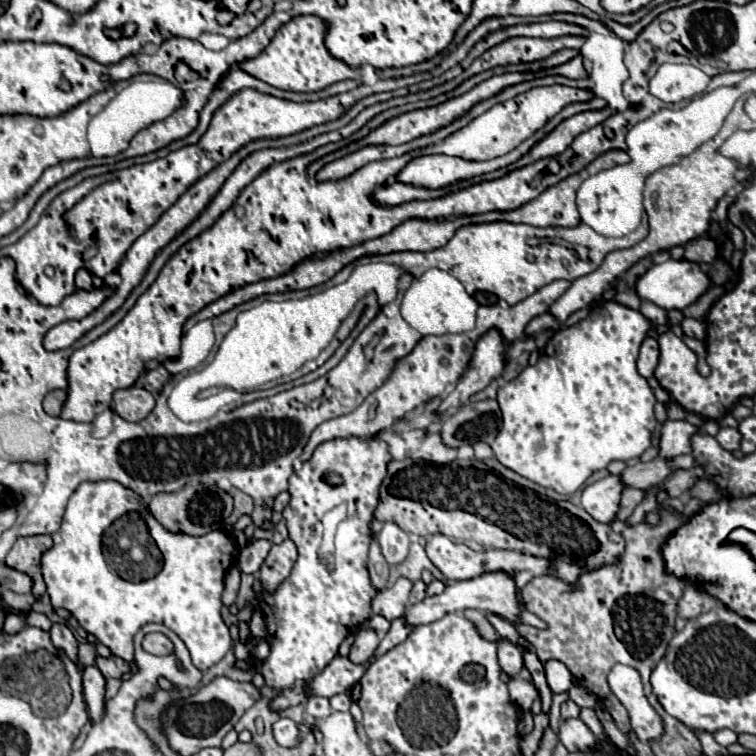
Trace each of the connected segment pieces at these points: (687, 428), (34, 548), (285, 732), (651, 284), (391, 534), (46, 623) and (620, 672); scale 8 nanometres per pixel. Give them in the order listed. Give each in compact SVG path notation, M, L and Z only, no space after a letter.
M686 420L664 422L660 436L660 456L674 458L678 454L688 454L688 440L692 438L692 432L698 432L698 428Z
M26 536L18 538L12 550L6 554L6 566L20 570L28 574L34 584L42 582L42 570L40 570L40 556L52 546L50 536Z
M278 718L272 726L272 732L280 746L296 746L300 742L300 730L290 718Z
M666 260L662 264L654 264L652 268L648 268L634 284L636 296L640 300L652 302L664 310L682 310L686 306L690 306L692 302L698 300L700 294L704 294L710 286L708 274L700 268L700 264L684 264L684 260Z
M386 522L382 532L378 534L378 542L382 546L382 554L388 560L388 564L400 564L408 556L410 548L410 534L404 532L394 522Z
M30 610L30 612L26 614L26 622L28 622L30 626L42 628L42 630L50 630L50 626L52 626L52 622L50 622L50 620L48 620L44 614L34 612L34 610Z
M616 664L608 674L608 684L614 696L626 706L632 720L632 730L638 738L648 742L660 736L660 716L656 716L656 710L648 704L638 672L630 666Z

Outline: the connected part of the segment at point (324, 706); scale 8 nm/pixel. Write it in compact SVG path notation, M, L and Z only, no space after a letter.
M314 696L312 700L306 702L306 712L308 712L310 716L314 716L314 718L324 718L324 716L328 716L328 714L332 712L332 708L330 708L328 698Z

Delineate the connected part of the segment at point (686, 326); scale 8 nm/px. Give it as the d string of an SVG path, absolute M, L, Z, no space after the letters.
M684 318L684 320L680 322L680 328L682 328L682 332L684 332L686 336L704 340L704 322L694 320L694 318Z

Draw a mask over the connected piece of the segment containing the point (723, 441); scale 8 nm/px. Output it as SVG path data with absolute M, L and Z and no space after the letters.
M720 428L720 432L716 434L716 442L728 452L738 450L740 448L740 432L736 428Z

